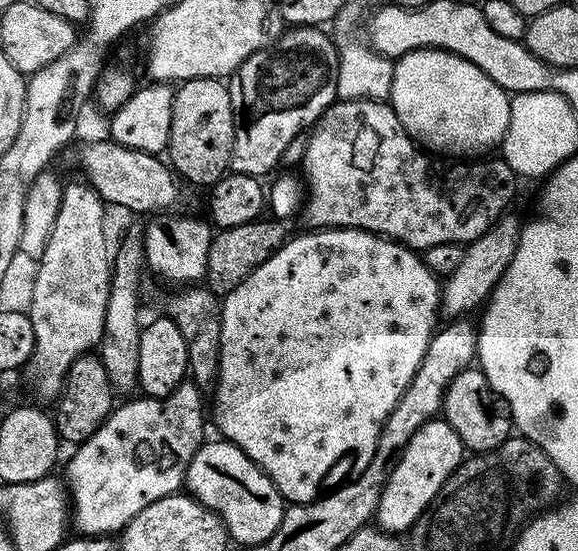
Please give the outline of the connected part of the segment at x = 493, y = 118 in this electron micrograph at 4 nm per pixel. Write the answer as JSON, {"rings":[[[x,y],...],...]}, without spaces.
{"rings":[[[414,49],[411,53],[406,53],[403,57],[398,58],[394,62],[392,73],[392,87],[389,98],[389,104],[393,112],[397,115],[397,119],[403,125],[403,130],[410,135],[412,141],[418,143],[424,150],[430,151],[432,154],[444,153],[447,159],[479,159],[490,149],[498,150],[503,144],[503,136],[509,127],[509,111],[511,110],[511,97],[503,85],[493,83],[493,79],[489,79],[489,75],[485,75],[482,64],[474,65],[469,63],[466,57],[459,57],[455,53],[450,53],[444,49]]]}

